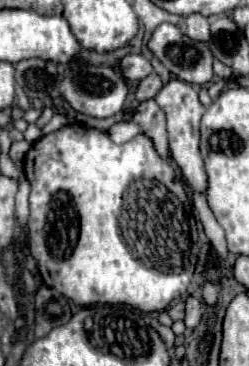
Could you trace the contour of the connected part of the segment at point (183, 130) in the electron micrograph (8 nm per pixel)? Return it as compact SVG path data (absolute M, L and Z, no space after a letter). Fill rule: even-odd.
M171 78L169 82L165 82L159 90L159 94L155 96L155 102L159 104L159 108L165 112L167 116L167 134L169 134L169 144L171 144L171 154L175 164L181 168L183 176L187 176L189 184L193 190L197 192L205 192L207 188L207 174L203 168L203 158L199 154L199 124L201 124L201 116L205 112L205 106L199 102L197 90L177 78Z

